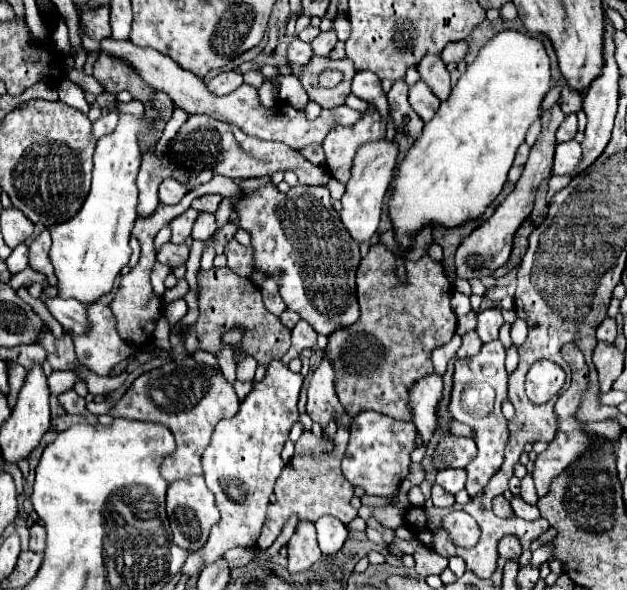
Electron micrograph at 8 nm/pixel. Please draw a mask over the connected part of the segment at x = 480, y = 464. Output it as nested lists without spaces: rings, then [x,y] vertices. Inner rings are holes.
[[[489,341],[483,345],[479,355],[469,359],[457,359],[455,361],[455,375],[453,375],[453,395],[451,395],[451,415],[467,423],[475,429],[475,443],[477,443],[477,457],[467,465],[467,493],[469,497],[475,497],[487,483],[489,477],[493,477],[501,463],[503,463],[503,451],[509,441],[507,433],[507,419],[501,413],[501,403],[507,397],[507,371],[505,371],[505,349],[501,341]]]

